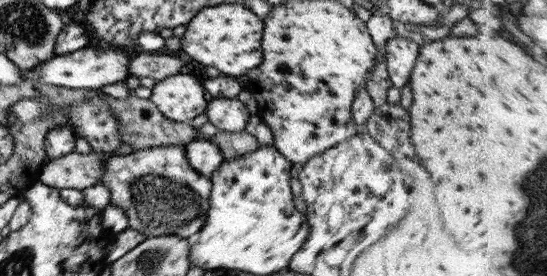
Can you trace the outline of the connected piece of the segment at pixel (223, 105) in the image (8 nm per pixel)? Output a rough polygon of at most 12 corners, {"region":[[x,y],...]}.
{"region":[[212,97],[204,113],[224,132],[243,131],[249,111],[237,100]]}

